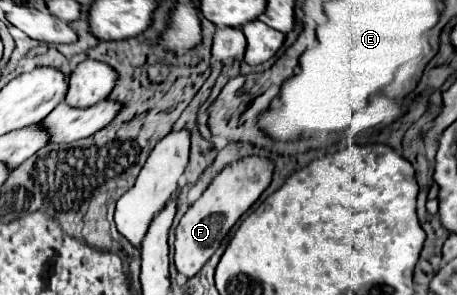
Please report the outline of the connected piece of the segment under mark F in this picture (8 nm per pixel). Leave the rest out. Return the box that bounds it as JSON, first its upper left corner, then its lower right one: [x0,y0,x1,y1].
[175,156,271,278]

